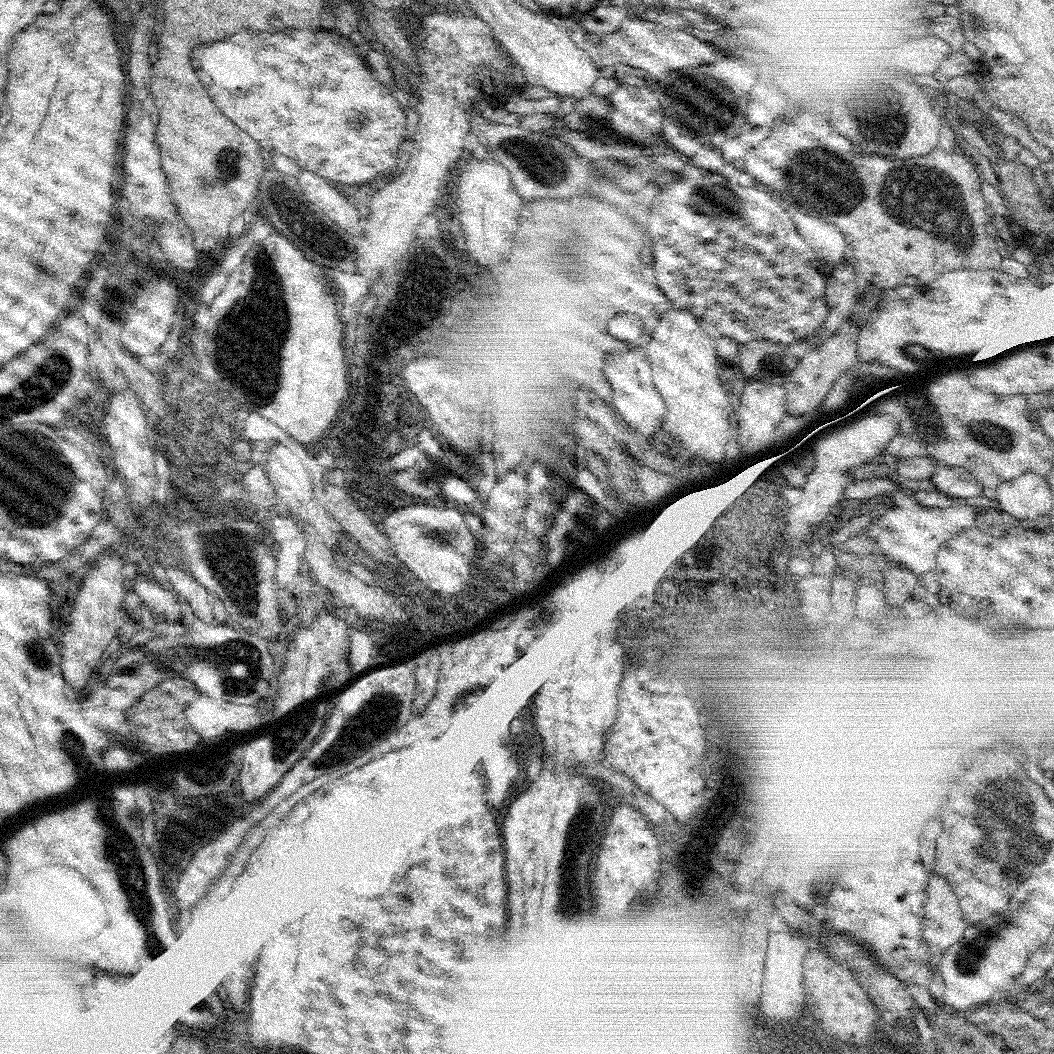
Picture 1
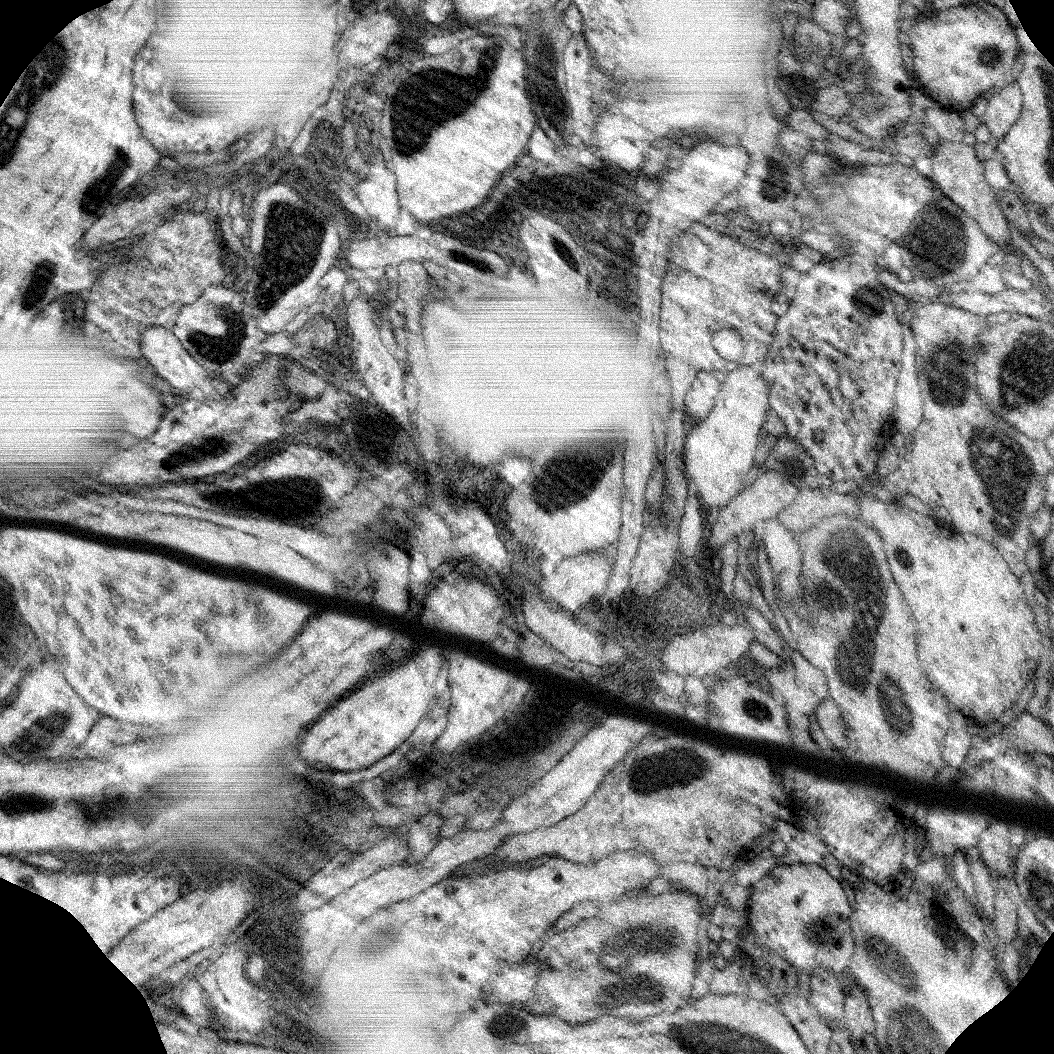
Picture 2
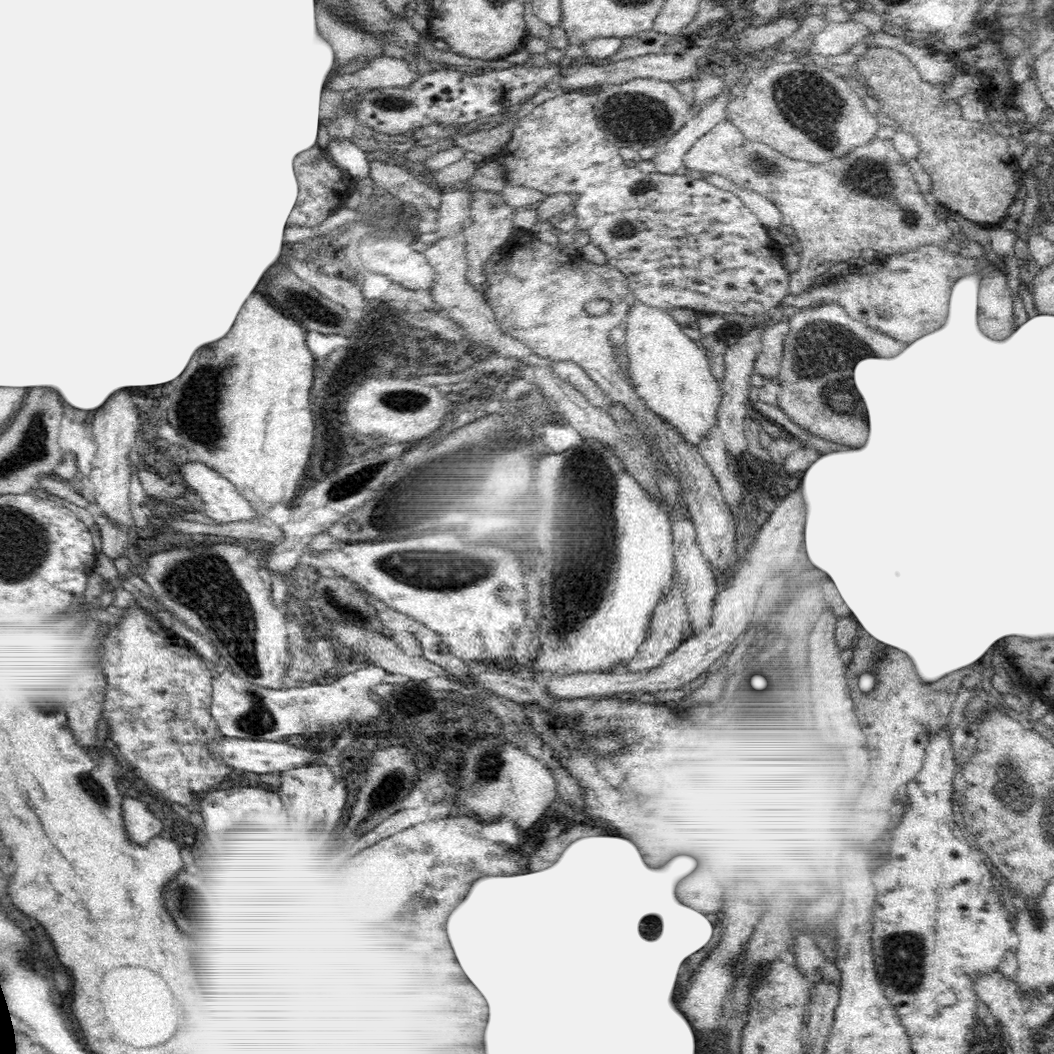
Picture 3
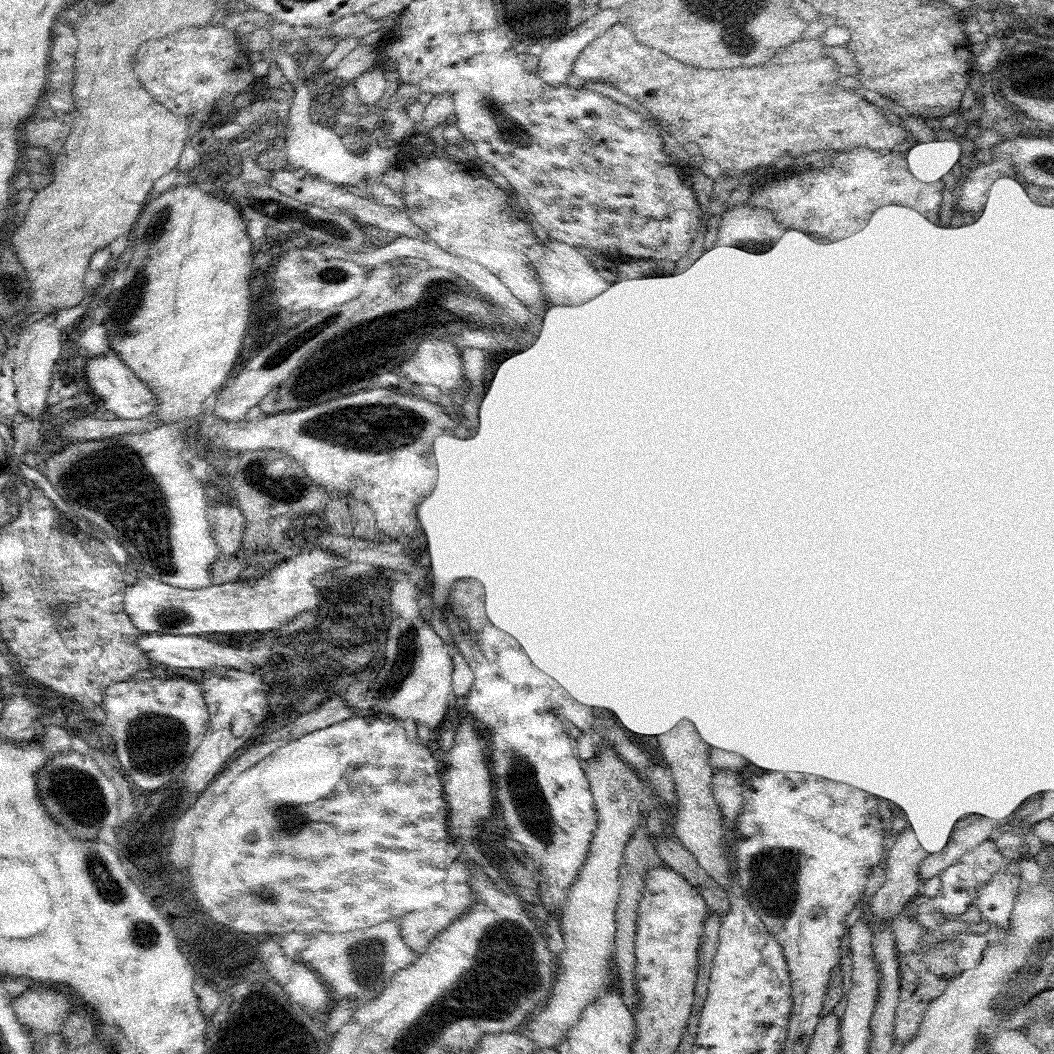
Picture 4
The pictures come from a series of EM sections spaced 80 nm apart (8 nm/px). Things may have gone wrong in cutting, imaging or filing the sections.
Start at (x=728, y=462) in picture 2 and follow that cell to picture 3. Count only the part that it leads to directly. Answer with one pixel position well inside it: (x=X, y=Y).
(x=672, y=371)

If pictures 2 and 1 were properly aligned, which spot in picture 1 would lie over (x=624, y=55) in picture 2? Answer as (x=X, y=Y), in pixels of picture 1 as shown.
(x=354, y=157)

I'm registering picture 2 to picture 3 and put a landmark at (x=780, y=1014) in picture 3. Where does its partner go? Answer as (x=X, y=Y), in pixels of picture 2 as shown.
(x=283, y=876)

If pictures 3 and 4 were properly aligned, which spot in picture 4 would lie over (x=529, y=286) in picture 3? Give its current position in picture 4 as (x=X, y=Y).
(x=429, y=182)

